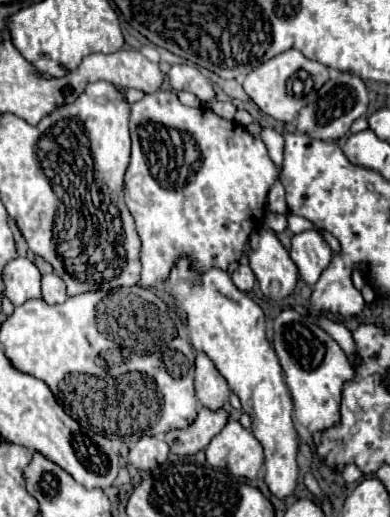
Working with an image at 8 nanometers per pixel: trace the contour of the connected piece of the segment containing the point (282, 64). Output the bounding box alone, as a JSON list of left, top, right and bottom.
[243,49,329,123]

